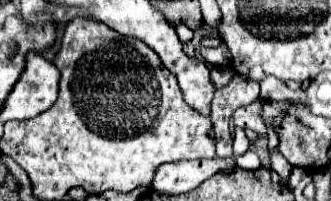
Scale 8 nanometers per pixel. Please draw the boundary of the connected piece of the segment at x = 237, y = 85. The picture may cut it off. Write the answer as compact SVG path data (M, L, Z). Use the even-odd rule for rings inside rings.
M233 78L225 88L219 88L213 98L213 132L217 142L217 156L231 156L231 130L229 120L237 108L243 104L253 104L259 98L259 86L251 78Z

